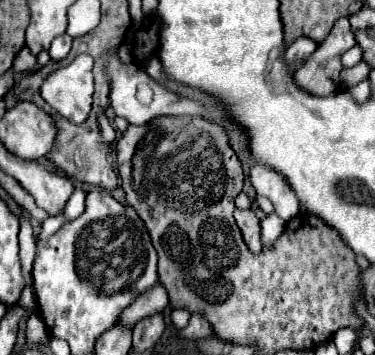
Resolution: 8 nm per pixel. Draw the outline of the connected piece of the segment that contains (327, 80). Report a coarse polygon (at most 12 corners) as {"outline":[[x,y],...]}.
{"outline":[[348,16],[294,72],[300,90],[318,98],[340,86],[340,56],[354,46]]}

